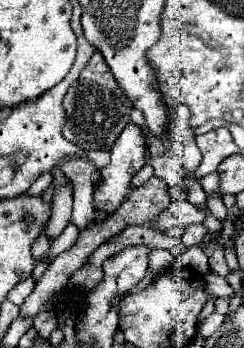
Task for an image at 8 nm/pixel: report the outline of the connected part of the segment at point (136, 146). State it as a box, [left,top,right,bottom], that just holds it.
[94,123,146,205]

